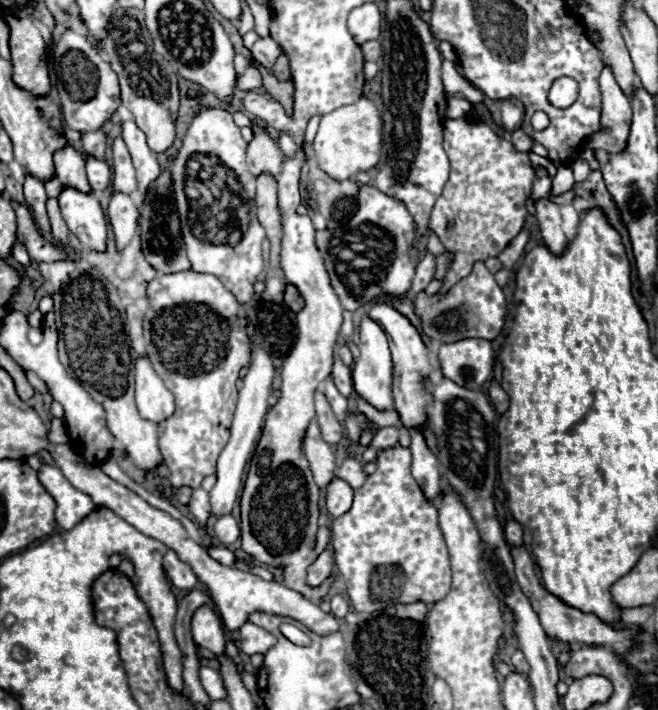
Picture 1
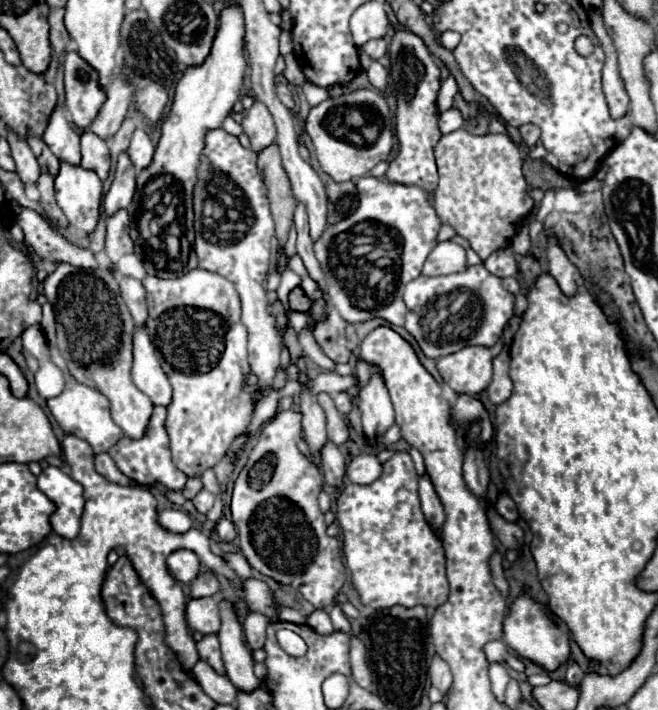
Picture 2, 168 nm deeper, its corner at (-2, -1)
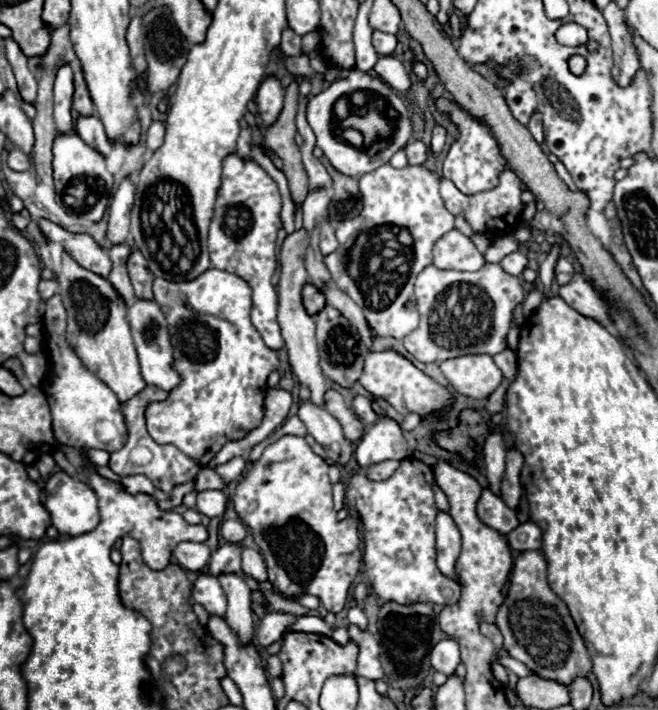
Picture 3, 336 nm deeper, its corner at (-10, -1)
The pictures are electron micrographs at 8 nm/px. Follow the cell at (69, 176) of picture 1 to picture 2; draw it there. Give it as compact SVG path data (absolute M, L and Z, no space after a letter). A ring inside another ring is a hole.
M56 105L56 109L52 109L50 113L48 127L42 139L58 159L78 165L80 163L80 135L74 131L74 127L66 119L68 119L66 109L62 105Z

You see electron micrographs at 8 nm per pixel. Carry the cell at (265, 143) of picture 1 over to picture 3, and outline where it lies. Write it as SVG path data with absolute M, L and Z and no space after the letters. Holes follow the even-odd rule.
M268 77L260 85L260 89L256 93L256 105L258 105L258 113L262 117L264 127L268 129L270 125L274 125L276 119L280 117L282 105L284 105L284 91L276 77Z

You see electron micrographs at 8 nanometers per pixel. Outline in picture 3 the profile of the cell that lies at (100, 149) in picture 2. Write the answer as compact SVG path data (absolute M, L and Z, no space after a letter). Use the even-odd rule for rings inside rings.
M92 115L92 117L80 117L76 121L76 131L80 135L80 139L90 145L94 151L102 153L104 157L108 157L108 153L112 151L112 141L106 137L106 131L104 131L104 125L102 121Z

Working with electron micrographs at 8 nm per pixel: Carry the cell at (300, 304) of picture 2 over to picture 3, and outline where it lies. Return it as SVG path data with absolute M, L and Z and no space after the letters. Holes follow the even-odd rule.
M310 283L302 291L302 299L304 299L304 309L308 311L308 315L316 315L326 305L326 297L322 295L322 291Z

